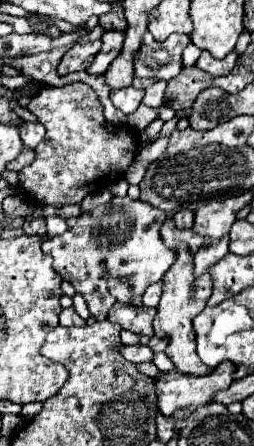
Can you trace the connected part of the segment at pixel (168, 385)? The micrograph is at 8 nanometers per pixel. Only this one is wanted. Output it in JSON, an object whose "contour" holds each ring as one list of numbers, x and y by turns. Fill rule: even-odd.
{"contour":[[222,362,208,376,190,376,180,374,176,370,160,374,156,378,156,394,158,408,162,408,164,416,172,416,180,408,198,408,214,400,214,394,226,390,234,380,234,364]]}

